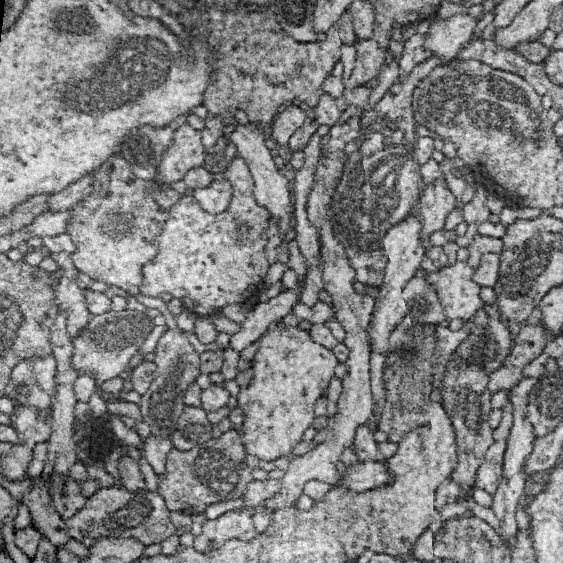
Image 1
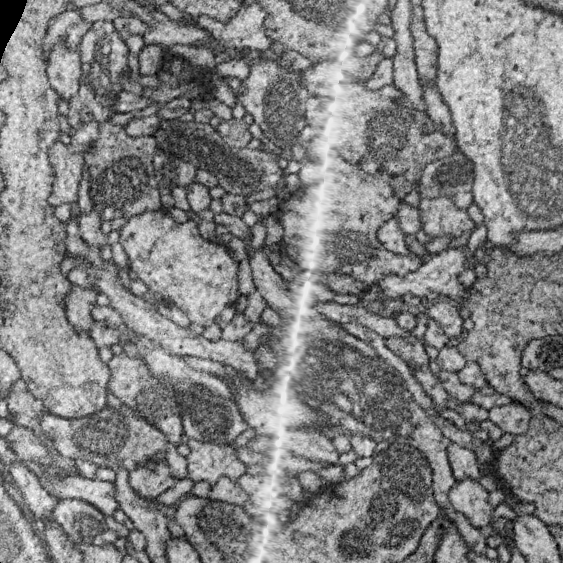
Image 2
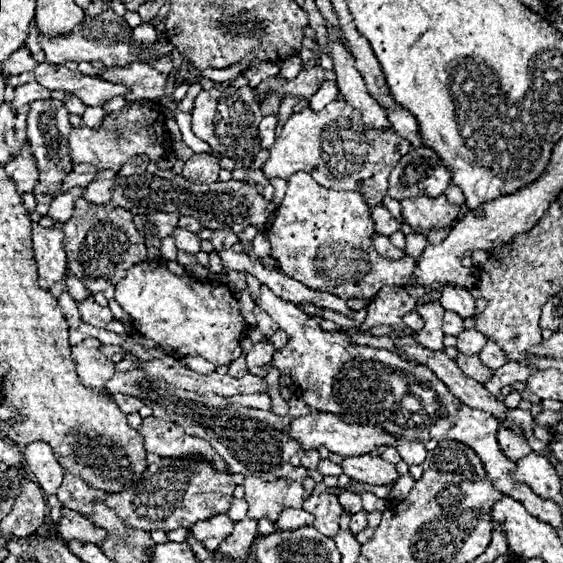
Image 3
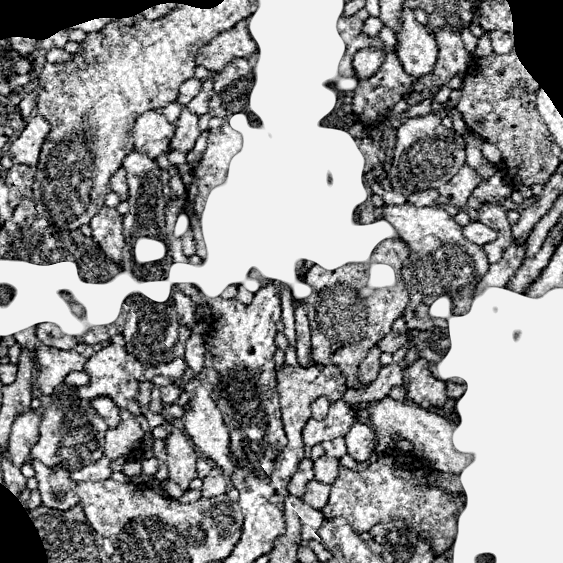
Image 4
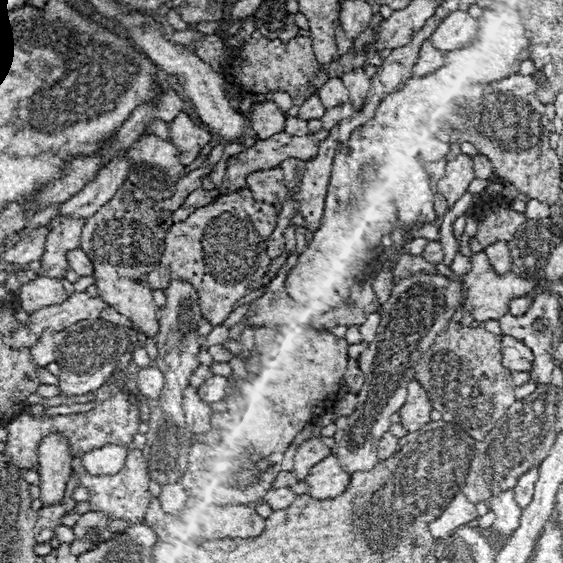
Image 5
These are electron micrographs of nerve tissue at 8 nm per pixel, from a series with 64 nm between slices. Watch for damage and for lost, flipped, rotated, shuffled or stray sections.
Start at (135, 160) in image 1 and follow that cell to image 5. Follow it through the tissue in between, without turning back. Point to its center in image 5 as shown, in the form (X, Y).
(155, 165)

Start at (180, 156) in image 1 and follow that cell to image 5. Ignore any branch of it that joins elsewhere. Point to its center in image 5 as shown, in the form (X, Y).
(189, 136)

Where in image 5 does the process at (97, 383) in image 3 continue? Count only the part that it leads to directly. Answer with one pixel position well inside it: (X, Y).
(327, 478)

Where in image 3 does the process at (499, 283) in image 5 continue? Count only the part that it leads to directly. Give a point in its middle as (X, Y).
(266, 499)

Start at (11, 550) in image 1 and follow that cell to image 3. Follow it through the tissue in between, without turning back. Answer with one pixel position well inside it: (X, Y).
(57, 15)

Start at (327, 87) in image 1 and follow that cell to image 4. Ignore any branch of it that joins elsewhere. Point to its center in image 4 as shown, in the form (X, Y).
(316, 495)

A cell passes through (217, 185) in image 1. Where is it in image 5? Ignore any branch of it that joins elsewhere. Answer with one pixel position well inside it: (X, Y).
(266, 153)

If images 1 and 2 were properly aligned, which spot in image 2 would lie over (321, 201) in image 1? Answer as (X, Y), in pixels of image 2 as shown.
(364, 333)

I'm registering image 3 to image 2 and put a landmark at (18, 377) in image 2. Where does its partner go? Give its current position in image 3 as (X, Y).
(61, 464)

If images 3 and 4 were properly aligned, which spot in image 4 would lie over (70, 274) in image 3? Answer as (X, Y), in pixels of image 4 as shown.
(218, 81)

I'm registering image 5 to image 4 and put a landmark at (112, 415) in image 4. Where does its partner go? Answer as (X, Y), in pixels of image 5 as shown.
(495, 256)

